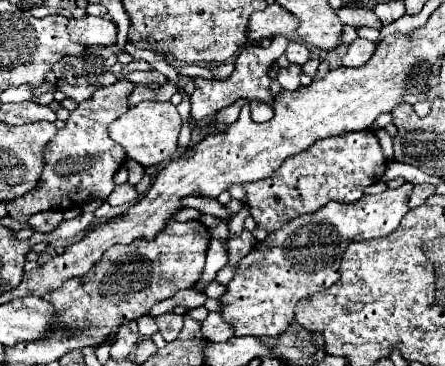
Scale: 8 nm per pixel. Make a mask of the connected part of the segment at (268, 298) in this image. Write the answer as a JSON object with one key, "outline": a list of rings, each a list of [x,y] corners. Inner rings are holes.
{"outline":[[[405,182],[403,186],[399,186],[395,190],[385,190],[375,196],[367,194],[357,202],[349,202],[349,204],[329,202],[327,206],[319,208],[315,214],[303,214],[303,216],[287,222],[287,226],[281,226],[275,232],[269,232],[269,236],[263,242],[257,242],[253,246],[253,250],[245,258],[239,260],[233,280],[227,284],[225,294],[219,298],[219,302],[223,306],[221,316],[227,324],[233,326],[235,336],[257,336],[257,338],[271,336],[271,338],[275,338],[275,336],[283,334],[295,322],[295,306],[299,300],[311,298],[313,294],[333,286],[341,278],[341,256],[343,256],[343,250],[351,242],[381,238],[381,236],[391,234],[399,226],[399,222],[403,220],[403,216],[409,210],[407,200],[409,200],[411,190],[413,190],[413,184]]]}

